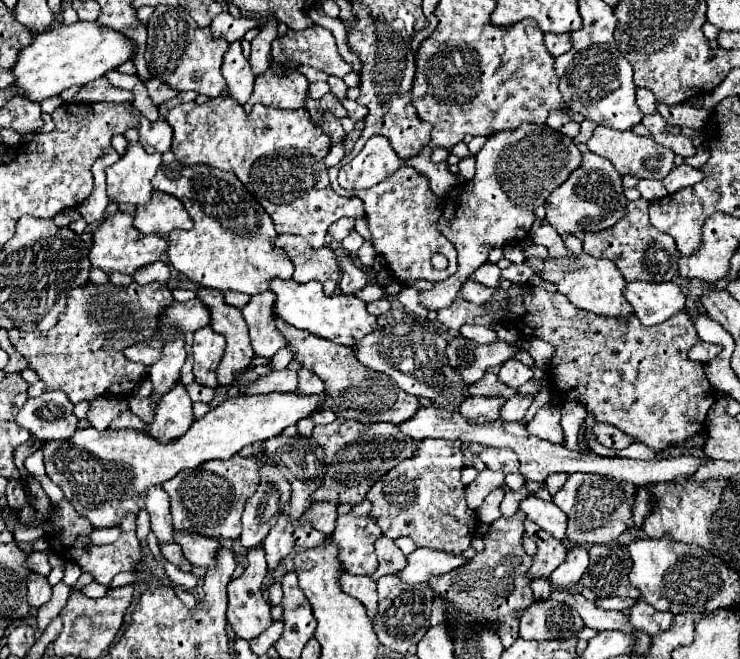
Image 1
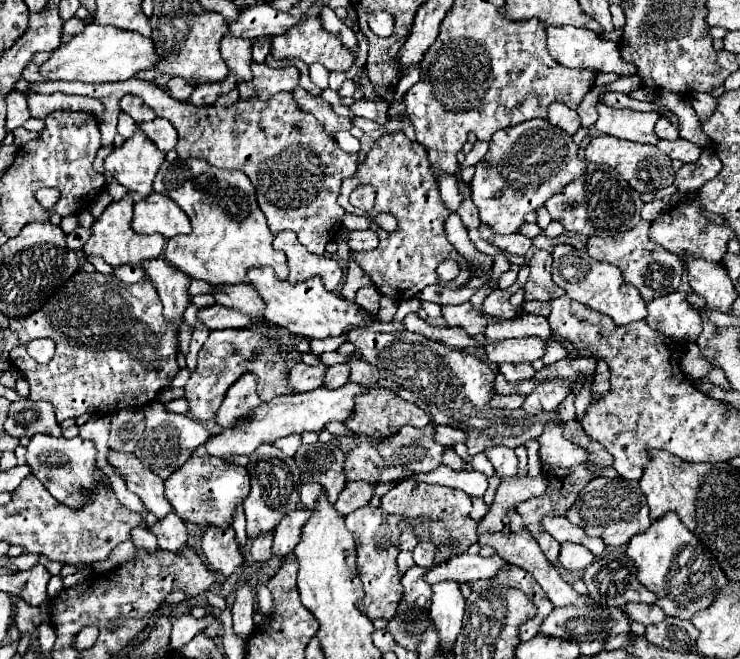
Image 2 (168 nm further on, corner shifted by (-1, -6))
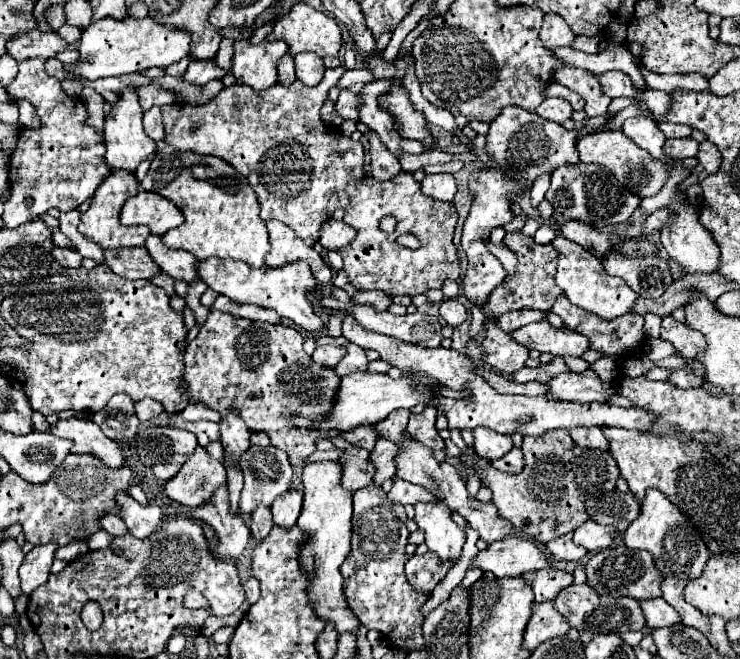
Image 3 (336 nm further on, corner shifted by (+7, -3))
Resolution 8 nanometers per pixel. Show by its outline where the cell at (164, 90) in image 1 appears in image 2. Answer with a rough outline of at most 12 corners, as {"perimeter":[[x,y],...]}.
{"perimeter":[[170,78],[166,92],[184,102],[194,90],[182,78]]}

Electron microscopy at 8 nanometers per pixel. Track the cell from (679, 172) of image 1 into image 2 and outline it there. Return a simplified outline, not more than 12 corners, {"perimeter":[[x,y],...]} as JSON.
{"perimeter":[[710,150],[684,164],[674,186],[678,194],[696,192],[716,178],[722,164]]}

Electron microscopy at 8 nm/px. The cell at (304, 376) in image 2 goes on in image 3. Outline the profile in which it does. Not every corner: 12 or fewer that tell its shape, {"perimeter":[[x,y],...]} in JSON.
{"perimeter":[[320,345],[312,359],[324,367],[336,367],[344,357],[344,345]]}

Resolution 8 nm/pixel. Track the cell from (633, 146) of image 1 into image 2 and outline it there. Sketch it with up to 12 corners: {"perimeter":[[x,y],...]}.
{"perimeter":[[602,134],[586,160],[612,166],[640,194],[674,182],[656,146]]}

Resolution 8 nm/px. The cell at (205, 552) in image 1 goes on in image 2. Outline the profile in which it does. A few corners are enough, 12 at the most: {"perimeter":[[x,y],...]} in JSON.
{"perimeter":[[172,512],[152,530],[162,550],[188,546],[186,524]]}

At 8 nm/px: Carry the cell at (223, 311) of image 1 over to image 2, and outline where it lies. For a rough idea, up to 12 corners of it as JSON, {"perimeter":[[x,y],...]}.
{"perimeter":[[244,372],[216,414],[220,426],[236,424],[260,404],[256,376]]}

